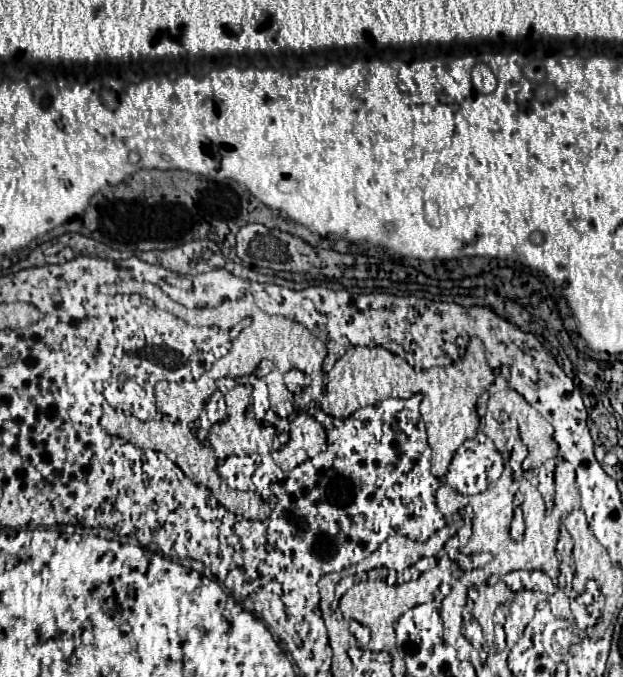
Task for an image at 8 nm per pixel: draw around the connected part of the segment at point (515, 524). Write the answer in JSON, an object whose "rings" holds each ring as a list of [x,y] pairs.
{"rings":[[[518,490],[513,501],[513,519],[509,525],[509,539],[515,542],[521,541],[525,534],[525,524],[522,511],[523,501],[524,495]]]}

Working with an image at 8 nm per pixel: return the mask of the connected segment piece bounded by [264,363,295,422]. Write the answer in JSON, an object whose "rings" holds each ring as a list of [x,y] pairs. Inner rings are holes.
{"rings":[[[275,367],[273,370],[264,378],[266,380],[268,390],[269,390],[269,400],[270,400],[270,407],[273,411],[269,410],[267,411],[264,419],[266,419],[266,422],[273,422],[273,421],[280,421],[280,418],[288,418],[289,413],[293,413],[295,410],[294,407],[294,401],[288,401],[288,395],[287,395],[287,387],[284,381],[284,375],[286,373],[281,373],[277,367]]]}

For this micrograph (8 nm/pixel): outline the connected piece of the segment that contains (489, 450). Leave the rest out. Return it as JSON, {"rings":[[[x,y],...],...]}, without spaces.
{"rings":[[[477,435],[457,449],[447,473],[439,481],[451,485],[459,495],[473,495],[485,491],[491,481],[501,477],[501,473],[503,459],[499,451],[485,435]]]}

